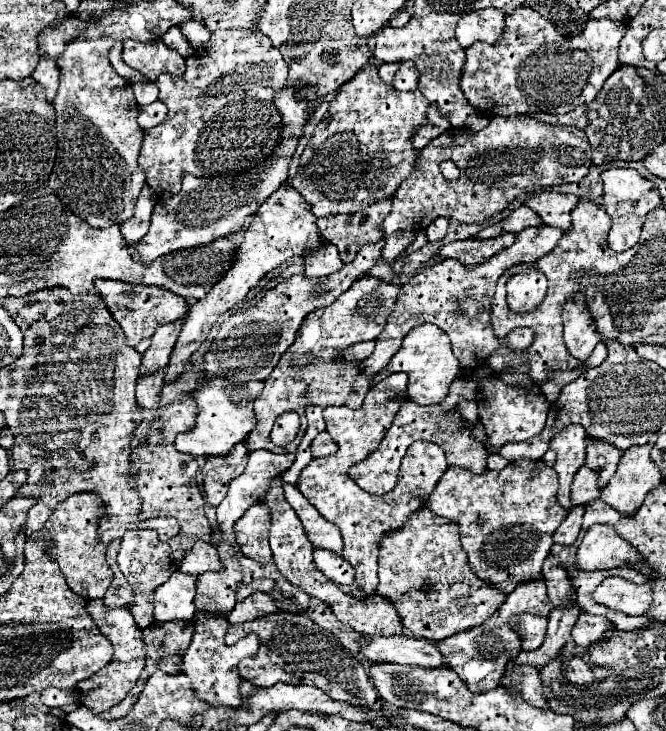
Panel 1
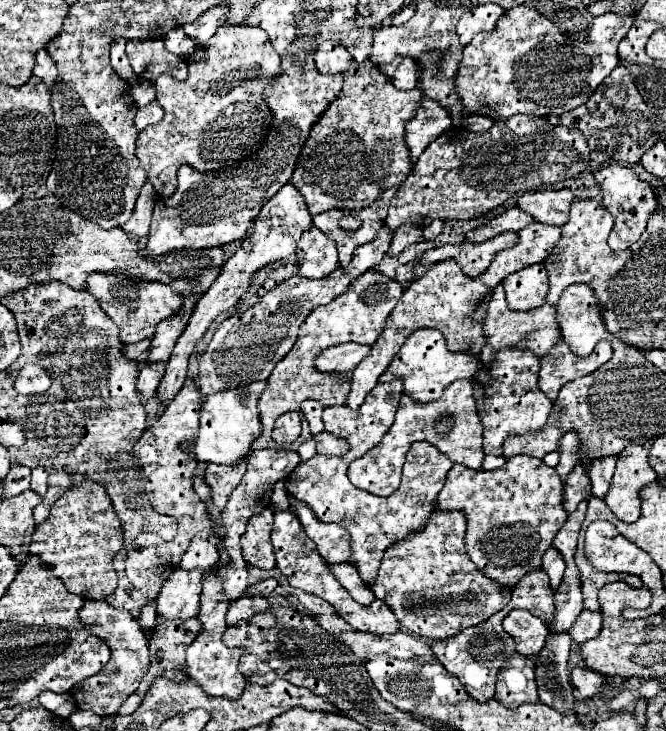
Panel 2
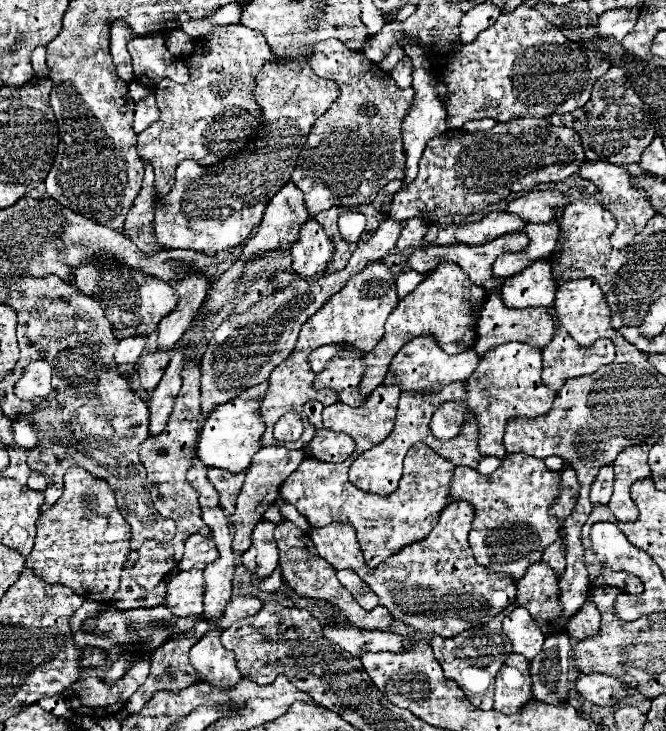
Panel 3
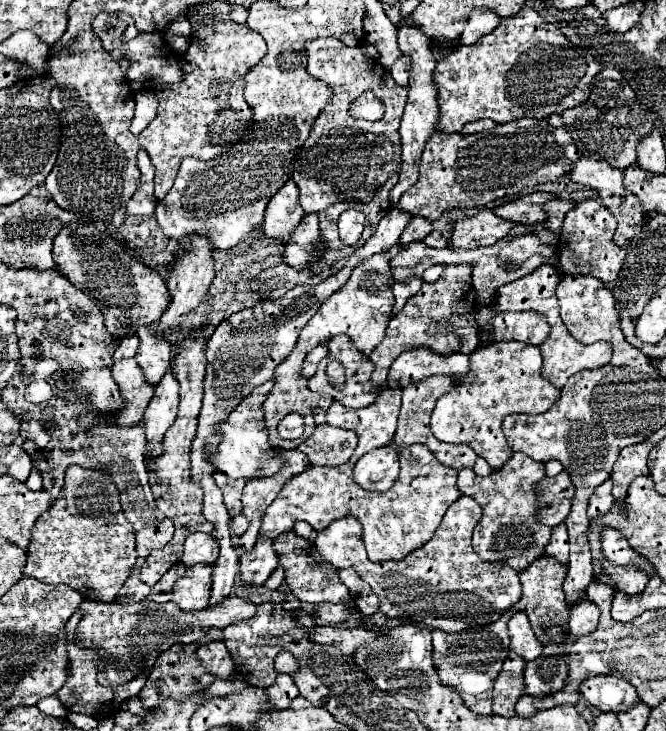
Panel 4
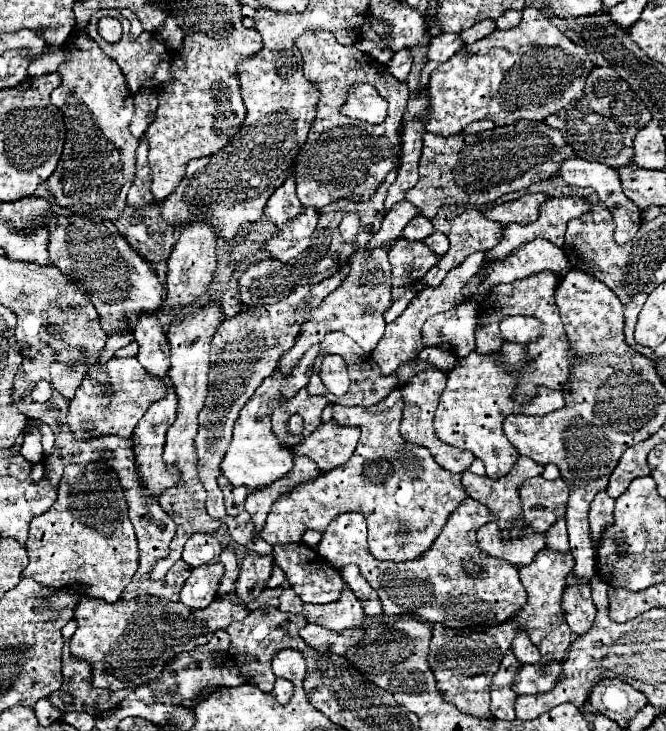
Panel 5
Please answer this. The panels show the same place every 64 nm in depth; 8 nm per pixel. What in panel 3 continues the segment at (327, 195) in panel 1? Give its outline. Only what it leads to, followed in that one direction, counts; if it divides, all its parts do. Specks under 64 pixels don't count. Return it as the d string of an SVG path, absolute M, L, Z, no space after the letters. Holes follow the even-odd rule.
M322 40L316 42L312 46L312 58L310 58L310 68L314 70L316 76L320 78L330 78L338 84L340 94L338 98L332 102L332 106L326 110L326 114L322 114L310 134L308 134L308 142L302 148L300 156L298 156L298 166L296 172L292 174L292 182L304 192L304 204L308 214L314 218L318 212L328 210L332 206L358 206L364 202L372 202L378 194L378 190L390 182L390 180L402 180L404 178L404 150L402 150L402 118L408 112L412 98L414 98L414 90L412 88L398 88L394 86L394 80L390 78L388 72L382 72L378 64L370 62L362 52L354 52L350 48L346 48L340 40ZM372 102L376 106L376 114L374 116L366 116L360 106Z

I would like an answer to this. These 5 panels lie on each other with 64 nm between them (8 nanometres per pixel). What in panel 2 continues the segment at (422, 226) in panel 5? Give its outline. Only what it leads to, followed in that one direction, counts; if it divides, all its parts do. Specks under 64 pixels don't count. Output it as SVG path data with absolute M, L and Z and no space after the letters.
M400 226L396 230L396 234L394 234L394 240L390 244L388 254L390 256L398 256L406 246L416 244L420 240L422 240L422 228L418 228L418 226Z

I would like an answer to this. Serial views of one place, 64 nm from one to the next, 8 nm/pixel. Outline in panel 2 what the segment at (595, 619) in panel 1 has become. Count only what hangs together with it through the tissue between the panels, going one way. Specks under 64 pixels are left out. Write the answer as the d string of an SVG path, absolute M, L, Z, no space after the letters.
M582 610L582 614L578 616L578 622L574 622L574 626L568 630L568 634L578 644L584 644L586 640L598 636L600 630L602 630L602 614L592 612L592 610Z

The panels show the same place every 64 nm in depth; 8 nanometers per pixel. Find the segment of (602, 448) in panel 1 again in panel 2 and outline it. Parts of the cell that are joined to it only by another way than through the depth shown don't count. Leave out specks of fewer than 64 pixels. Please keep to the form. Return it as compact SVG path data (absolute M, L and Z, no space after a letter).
M608 456L608 458L600 458L600 460L594 460L588 468L588 476L590 476L590 482L592 482L592 490L590 494L596 496L596 498L604 498L608 494L608 486L610 486L610 480L612 480L612 474L614 474L614 466L616 466L616 456Z

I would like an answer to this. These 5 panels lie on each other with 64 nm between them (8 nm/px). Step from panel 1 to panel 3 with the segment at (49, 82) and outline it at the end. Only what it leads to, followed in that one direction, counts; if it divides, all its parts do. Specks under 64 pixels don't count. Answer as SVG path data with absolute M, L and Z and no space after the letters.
M44 46L34 48L34 50L32 50L32 58L30 58L30 60L32 60L32 68L34 68L36 76L46 78L46 76L50 74L48 64L46 64L46 48L44 48Z

